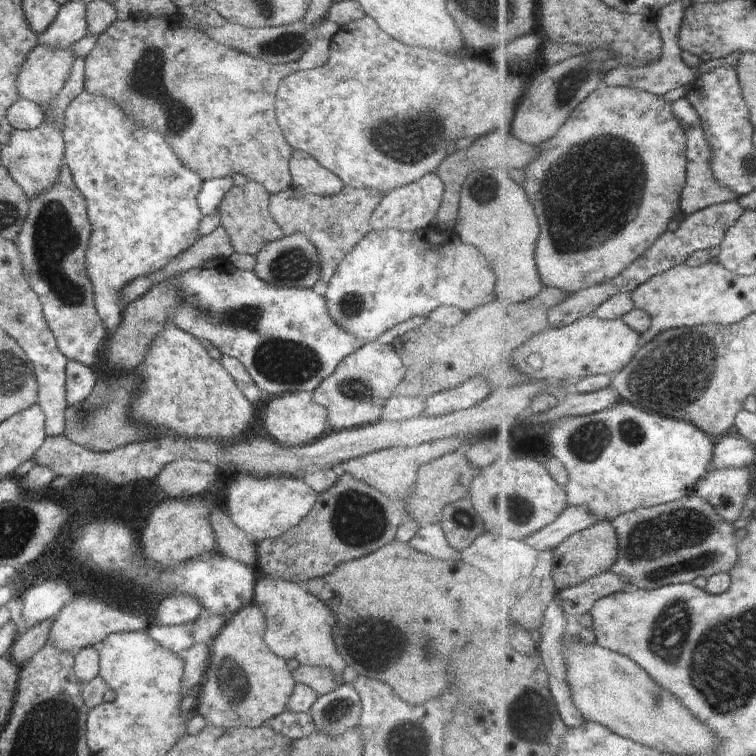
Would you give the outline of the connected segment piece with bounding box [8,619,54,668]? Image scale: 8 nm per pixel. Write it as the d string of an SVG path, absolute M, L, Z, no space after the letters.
M46 619L38 624L28 626L24 635L18 635L8 653L13 662L22 668L36 652L49 642L49 632L53 619Z

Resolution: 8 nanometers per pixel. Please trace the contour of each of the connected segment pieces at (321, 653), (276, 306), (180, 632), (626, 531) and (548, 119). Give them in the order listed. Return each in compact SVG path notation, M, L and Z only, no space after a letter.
M259 570L256 572L254 594L254 604L265 614L267 629L264 642L274 655L286 662L294 659L300 665L327 667L342 678L347 665L338 653L333 639L337 616L323 602L303 589L299 583L272 578Z
M228 257L212 258L172 278L180 306L172 312L170 323L194 336L209 341L224 356L238 360L248 371L256 386L270 396L298 391L313 392L338 367L340 360L362 348L364 342L344 332L328 316L326 300L312 289L280 288L260 280L253 271L235 268Z
M184 623L177 625L152 624L148 629L156 643L161 644L174 655L183 658L186 650L189 650L194 643L192 628L193 623Z
M693 494L666 506L640 508L617 517L613 524L619 533L620 543L619 560L611 572L626 576L640 589L652 591L672 584L694 583L700 576L710 578L716 574L732 572L740 564L737 527L716 512L716 508L702 496Z
M587 53L574 56L558 64L544 67L540 76L530 78L528 93L520 104L516 114L512 132L522 142L531 147L539 147L548 140L555 139L566 126L576 110L584 103L592 92L600 89L606 74L600 70L600 62L594 60Z

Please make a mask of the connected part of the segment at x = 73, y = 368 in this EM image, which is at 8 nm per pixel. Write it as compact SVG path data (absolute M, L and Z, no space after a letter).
M70 361L65 370L65 397L68 406L81 403L92 392L96 375L84 364Z

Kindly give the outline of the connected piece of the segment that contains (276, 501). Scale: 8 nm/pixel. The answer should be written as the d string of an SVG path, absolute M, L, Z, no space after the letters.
M238 473L226 488L226 506L232 522L247 534L252 543L258 545L262 540L278 538L296 526L310 512L318 495L299 476L268 475L256 478Z

